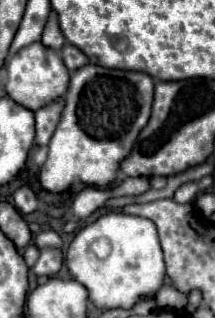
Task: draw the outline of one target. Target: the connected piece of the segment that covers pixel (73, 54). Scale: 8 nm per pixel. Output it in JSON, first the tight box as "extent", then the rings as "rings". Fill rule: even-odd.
{"extent":[61,43,89,73],"rings":[[[69,43],[63,45],[63,49],[61,49],[61,59],[63,59],[65,67],[67,67],[71,73],[89,63],[87,57],[85,57],[77,47],[73,47],[73,45],[69,45]]]}

